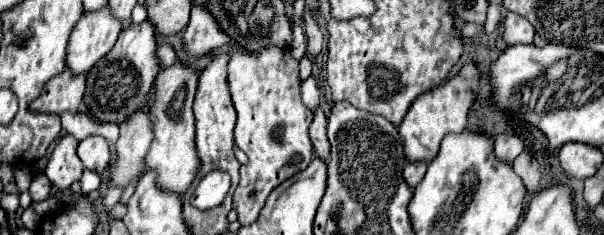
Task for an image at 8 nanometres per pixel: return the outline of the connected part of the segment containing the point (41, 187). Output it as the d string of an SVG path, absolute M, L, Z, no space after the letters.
M37 172L37 174L33 176L29 194L31 194L33 202L43 202L43 200L49 198L49 194L51 194L51 182L47 180L47 174L45 174L45 172Z

